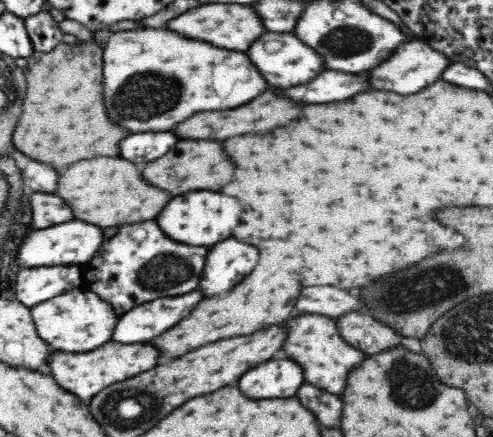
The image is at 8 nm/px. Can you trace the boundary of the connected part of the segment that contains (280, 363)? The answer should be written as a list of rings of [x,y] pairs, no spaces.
[[[268,360],[240,378],[240,390],[250,398],[288,398],[304,384],[302,368],[292,360]]]

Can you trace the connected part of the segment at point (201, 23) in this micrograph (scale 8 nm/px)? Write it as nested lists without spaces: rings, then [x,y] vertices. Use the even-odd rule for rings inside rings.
[[[206,4],[206,6],[194,8],[166,24],[170,30],[188,34],[190,38],[206,40],[214,46],[220,46],[226,50],[240,50],[240,52],[246,52],[252,46],[252,42],[256,42],[266,32],[260,16],[248,4]]]

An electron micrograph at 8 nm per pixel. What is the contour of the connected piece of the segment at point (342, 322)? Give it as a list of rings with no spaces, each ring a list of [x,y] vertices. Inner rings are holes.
[[[348,314],[338,320],[340,334],[352,346],[364,351],[366,355],[380,354],[388,348],[406,346],[404,337],[384,323],[366,314]]]

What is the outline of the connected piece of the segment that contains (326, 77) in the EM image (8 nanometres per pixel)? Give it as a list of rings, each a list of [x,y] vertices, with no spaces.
[[[326,70],[316,80],[296,86],[296,88],[274,88],[286,96],[290,96],[296,102],[308,102],[308,104],[326,104],[326,102],[340,102],[348,100],[360,92],[370,90],[370,82],[364,76],[358,74],[342,74]]]

